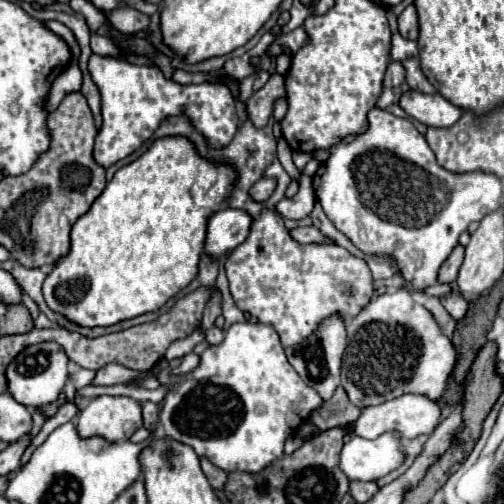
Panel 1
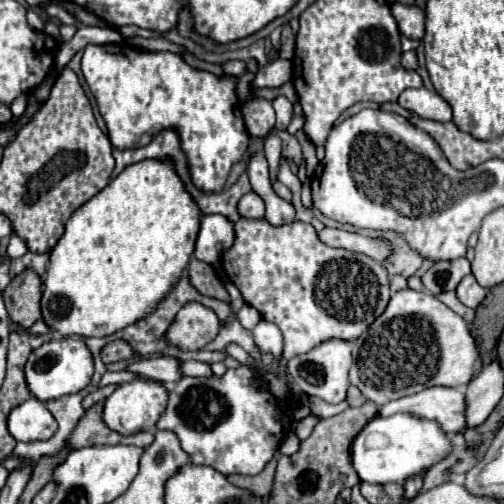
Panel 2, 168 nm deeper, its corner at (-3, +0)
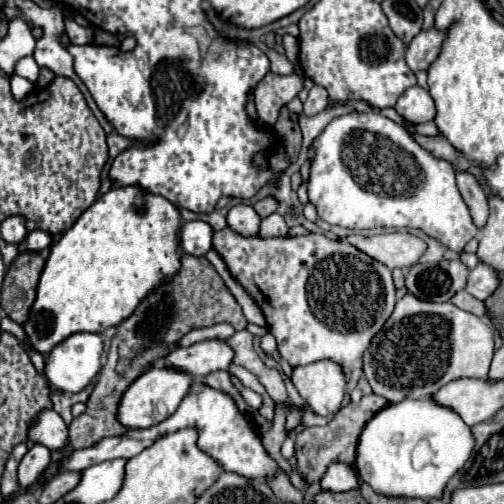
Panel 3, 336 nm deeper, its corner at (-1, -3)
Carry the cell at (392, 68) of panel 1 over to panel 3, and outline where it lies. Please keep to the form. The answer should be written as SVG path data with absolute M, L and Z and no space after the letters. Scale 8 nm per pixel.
M431 26L429 30L421 30L407 48L407 64L413 72L419 70L427 70L433 60L439 56L441 52L441 44L445 42L447 30L437 30L435 26Z

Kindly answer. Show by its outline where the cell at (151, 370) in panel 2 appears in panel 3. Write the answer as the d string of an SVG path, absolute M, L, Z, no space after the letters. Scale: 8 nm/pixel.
M203 340L197 344L191 344L187 348L179 346L175 348L165 360L165 366L175 366L183 372L189 372L193 376L199 374L211 374L217 370L227 370L231 360L233 360L235 352L233 348L227 344L227 340Z

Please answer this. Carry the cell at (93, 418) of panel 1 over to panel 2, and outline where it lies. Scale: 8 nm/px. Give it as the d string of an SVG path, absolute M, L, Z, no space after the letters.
M135 379L131 383L119 385L103 403L103 421L109 429L121 435L135 435L141 431L151 431L159 421L163 409L167 405L167 389L163 383Z

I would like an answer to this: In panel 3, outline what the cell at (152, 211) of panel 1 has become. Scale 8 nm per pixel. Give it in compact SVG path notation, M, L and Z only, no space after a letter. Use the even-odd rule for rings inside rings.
M135 186L111 188L107 194L97 198L81 218L51 246L51 254L45 262L37 284L37 298L31 306L29 318L23 324L25 344L39 354L49 354L59 342L77 332L103 332L129 318L135 306L155 290L163 280L179 270L179 228L181 214L165 198L143 194ZM139 208L145 208L145 214Z

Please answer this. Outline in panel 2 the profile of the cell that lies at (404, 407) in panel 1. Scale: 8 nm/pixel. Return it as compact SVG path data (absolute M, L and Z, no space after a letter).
M429 387L421 393L381 405L377 415L389 417L395 413L407 413L429 421L439 421L439 427L445 433L455 433L465 425L463 411L465 411L465 395L461 389Z

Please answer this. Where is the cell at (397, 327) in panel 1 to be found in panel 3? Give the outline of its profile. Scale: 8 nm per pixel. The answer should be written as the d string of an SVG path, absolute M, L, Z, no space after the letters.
M405 294L391 318L385 322L383 330L373 338L371 346L363 354L363 370L375 394L385 396L389 402L401 402L405 398L423 398L435 394L441 386L459 378L485 378L495 354L493 326L485 324L481 318L457 308L451 302L435 304L423 302L413 294Z

